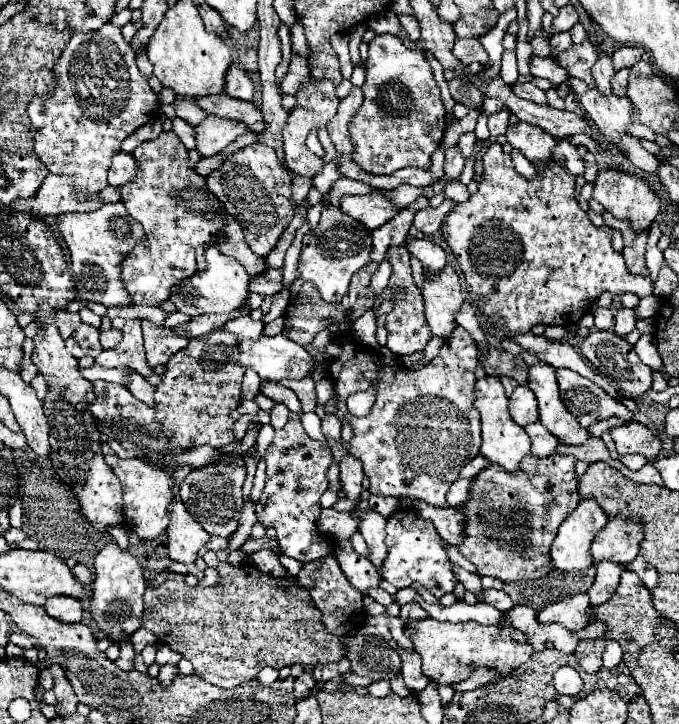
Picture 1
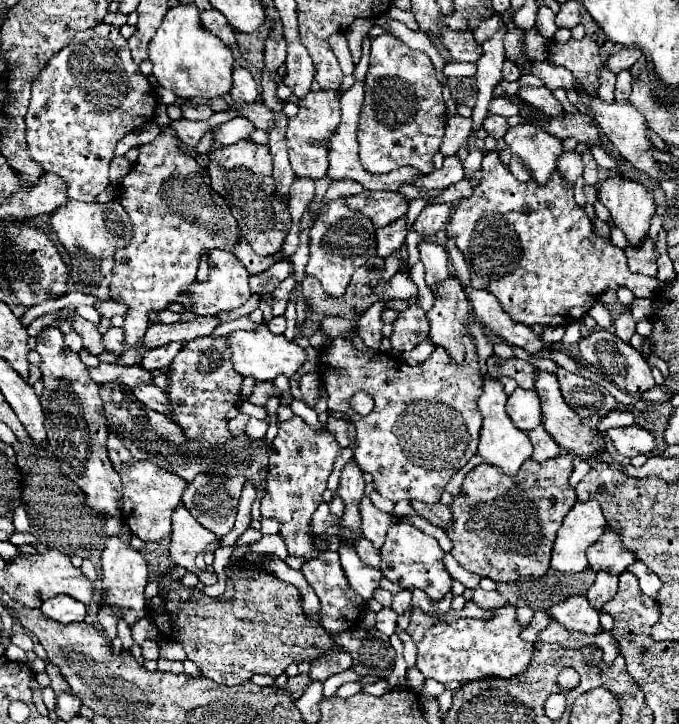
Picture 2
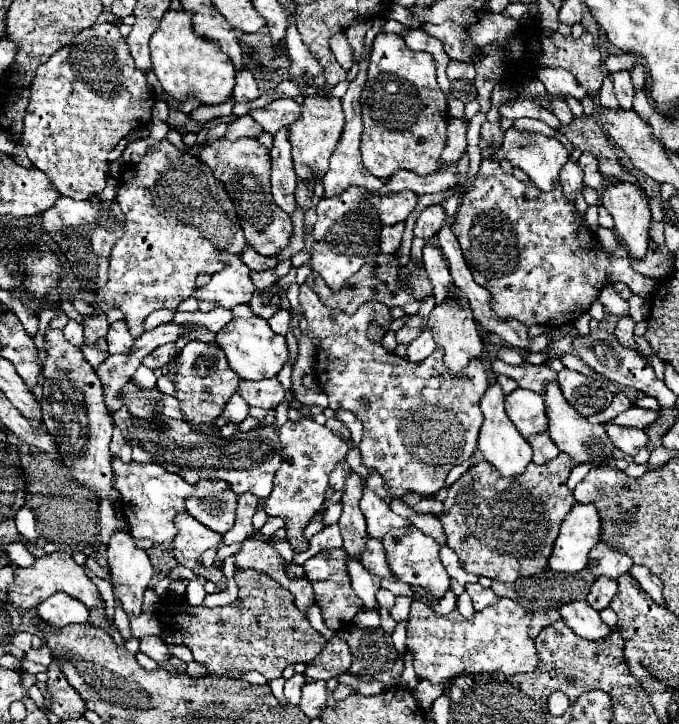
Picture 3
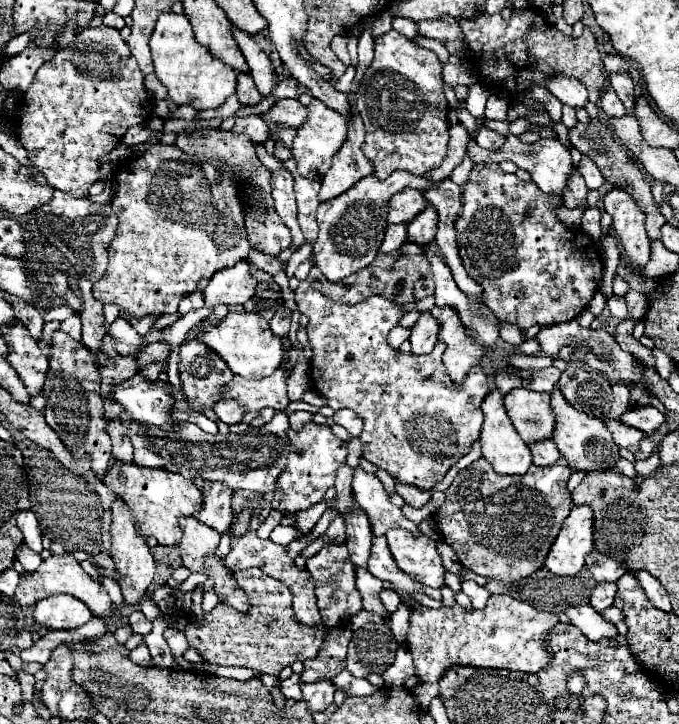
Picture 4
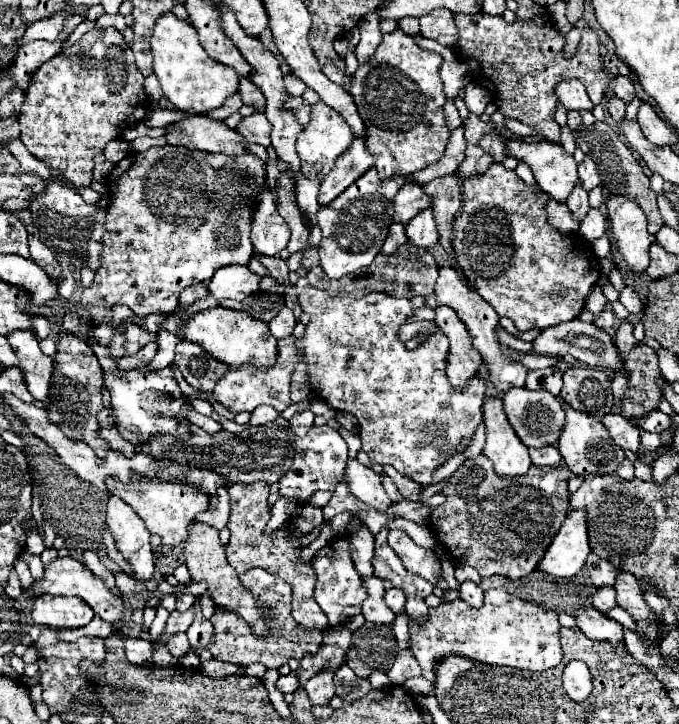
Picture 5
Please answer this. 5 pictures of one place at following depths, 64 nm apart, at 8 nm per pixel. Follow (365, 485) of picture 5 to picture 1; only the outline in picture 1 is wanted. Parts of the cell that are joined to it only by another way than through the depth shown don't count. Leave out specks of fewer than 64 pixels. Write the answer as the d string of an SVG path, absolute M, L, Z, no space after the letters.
M366 510L362 514L360 522L360 534L364 536L368 548L370 548L370 562L380 568L384 558L386 558L386 544L384 544L384 526L386 526L386 516L378 514L376 510Z

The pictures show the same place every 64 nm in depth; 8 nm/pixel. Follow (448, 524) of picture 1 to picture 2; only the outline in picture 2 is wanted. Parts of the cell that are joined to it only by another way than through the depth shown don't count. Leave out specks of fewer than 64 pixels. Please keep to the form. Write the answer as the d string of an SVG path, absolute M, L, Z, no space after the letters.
M412 500L410 502L412 504L412 508L420 514L420 516L424 516L424 518L428 518L430 522L434 522L436 526L440 526L440 528L448 528L448 524L452 522L452 514L450 514L450 510L444 506L444 504L424 504L424 502L418 502L418 500Z

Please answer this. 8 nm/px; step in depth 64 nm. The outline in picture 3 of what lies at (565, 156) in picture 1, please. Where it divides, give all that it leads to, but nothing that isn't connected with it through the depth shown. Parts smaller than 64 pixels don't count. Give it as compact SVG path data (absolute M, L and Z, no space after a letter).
M568 162L562 172L560 172L560 184L564 190L564 196L568 202L574 202L578 194L582 194L584 182L582 182L582 168L578 166L578 162Z

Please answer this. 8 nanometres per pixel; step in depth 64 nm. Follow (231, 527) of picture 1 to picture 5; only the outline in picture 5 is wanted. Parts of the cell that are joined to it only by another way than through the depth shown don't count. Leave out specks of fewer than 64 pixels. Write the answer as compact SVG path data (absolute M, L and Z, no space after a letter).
M220 488L214 496L210 496L210 508L206 512L202 512L200 516L196 516L196 522L204 522L212 528L222 530L228 522L230 516L230 498L228 498L228 490Z

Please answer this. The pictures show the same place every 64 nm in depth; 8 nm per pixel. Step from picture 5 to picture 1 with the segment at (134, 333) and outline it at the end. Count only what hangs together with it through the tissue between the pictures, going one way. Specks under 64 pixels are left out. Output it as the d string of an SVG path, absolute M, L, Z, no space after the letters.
M110 328L100 334L102 348L116 348L116 344L120 344L120 340L122 340L122 336L120 336L120 330L116 330L116 328Z

